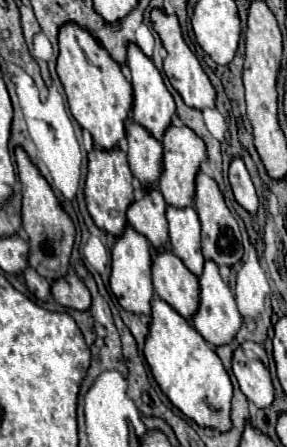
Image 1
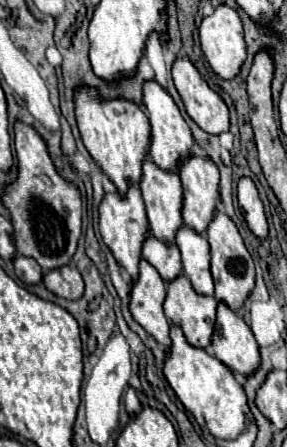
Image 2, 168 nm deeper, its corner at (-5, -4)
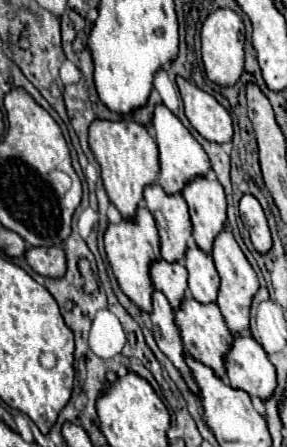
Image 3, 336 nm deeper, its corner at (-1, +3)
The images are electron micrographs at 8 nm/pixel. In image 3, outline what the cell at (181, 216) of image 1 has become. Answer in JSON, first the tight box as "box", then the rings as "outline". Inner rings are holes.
{"box":[185,244,219,302],"outline":[[[189,244],[185,252],[185,268],[189,272],[189,292],[199,302],[215,302],[219,292],[219,274],[213,260],[197,244]]]}

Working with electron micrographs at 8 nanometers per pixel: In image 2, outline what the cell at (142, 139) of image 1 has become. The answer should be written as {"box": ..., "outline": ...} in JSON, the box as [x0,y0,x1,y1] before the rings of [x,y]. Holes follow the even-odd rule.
{"box":[139,161,183,243],"outline":[[[145,161],[143,179],[139,183],[151,233],[163,243],[175,243],[179,227],[183,227],[183,187],[179,175],[161,171],[153,161]]]}

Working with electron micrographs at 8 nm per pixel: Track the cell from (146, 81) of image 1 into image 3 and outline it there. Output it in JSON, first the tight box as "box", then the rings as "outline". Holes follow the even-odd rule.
{"box":[153,104,211,194],"outline":[[[157,104],[155,112],[153,112],[153,126],[155,126],[155,142],[159,146],[159,178],[157,184],[167,192],[167,194],[175,194],[181,192],[183,186],[195,178],[195,176],[207,176],[211,164],[207,160],[205,150],[201,148],[201,144],[191,136],[191,132],[183,126],[183,122],[165,106],[165,104]]]}

